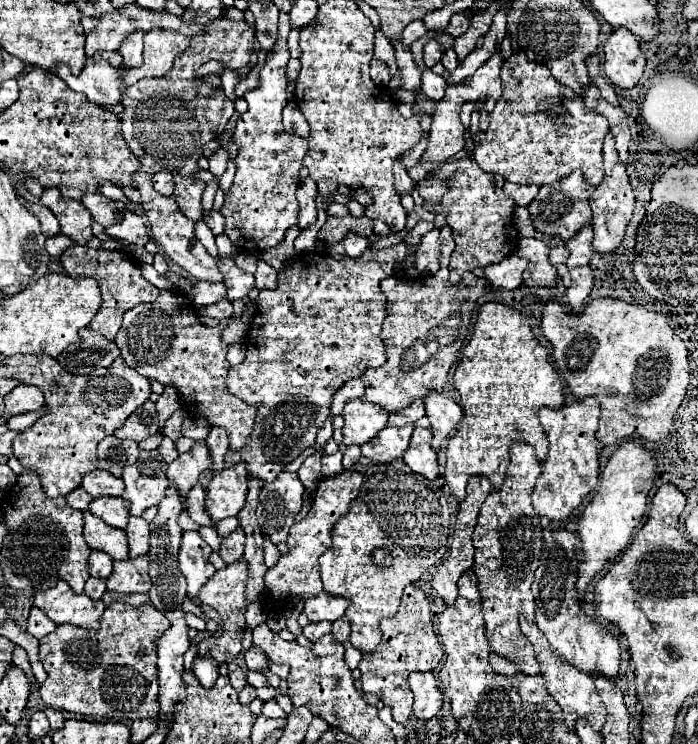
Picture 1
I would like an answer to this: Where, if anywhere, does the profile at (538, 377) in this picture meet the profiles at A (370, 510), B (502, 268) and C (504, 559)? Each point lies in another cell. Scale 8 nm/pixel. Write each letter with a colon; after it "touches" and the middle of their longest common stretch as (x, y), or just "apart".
A: touches (452, 492)
B: touches (508, 289)
C: touches (510, 460)

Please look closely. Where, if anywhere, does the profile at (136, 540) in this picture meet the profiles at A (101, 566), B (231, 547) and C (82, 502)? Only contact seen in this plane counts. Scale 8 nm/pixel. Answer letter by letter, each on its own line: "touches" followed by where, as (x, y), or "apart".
A: apart
B: apart
C: apart

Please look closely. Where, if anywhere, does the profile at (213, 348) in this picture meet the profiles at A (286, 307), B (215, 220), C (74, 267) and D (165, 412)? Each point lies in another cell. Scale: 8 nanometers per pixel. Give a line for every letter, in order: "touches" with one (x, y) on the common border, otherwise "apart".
A: touches (247, 404)
B: apart
C: touches (134, 307)
D: touches (177, 392)

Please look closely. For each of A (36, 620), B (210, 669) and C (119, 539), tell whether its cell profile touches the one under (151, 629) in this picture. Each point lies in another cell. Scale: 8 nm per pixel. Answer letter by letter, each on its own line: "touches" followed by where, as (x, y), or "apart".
A: touches (48, 633)
B: apart
C: apart

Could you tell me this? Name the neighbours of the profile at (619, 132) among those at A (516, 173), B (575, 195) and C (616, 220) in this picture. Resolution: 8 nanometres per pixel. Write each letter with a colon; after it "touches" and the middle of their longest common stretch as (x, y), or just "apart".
A: touches (597, 113)
B: apart
C: touches (619, 157)

